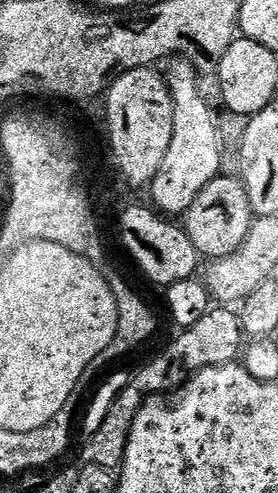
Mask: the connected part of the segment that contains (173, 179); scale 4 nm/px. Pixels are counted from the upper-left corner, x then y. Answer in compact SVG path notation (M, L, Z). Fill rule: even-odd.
M180 67L173 73L170 78L170 88L173 103L173 139L170 141L170 147L166 150L165 160L162 161L158 173L152 179L150 191L152 191L152 199L155 210L163 213L165 216L177 217L183 216L194 201L194 197L198 197L198 193L202 193L202 189L206 184L220 174L220 142L217 139L217 132L214 126L214 115L208 112L208 107L204 104L204 99L200 96L200 91L196 88L196 83L192 80L192 75L186 68Z

